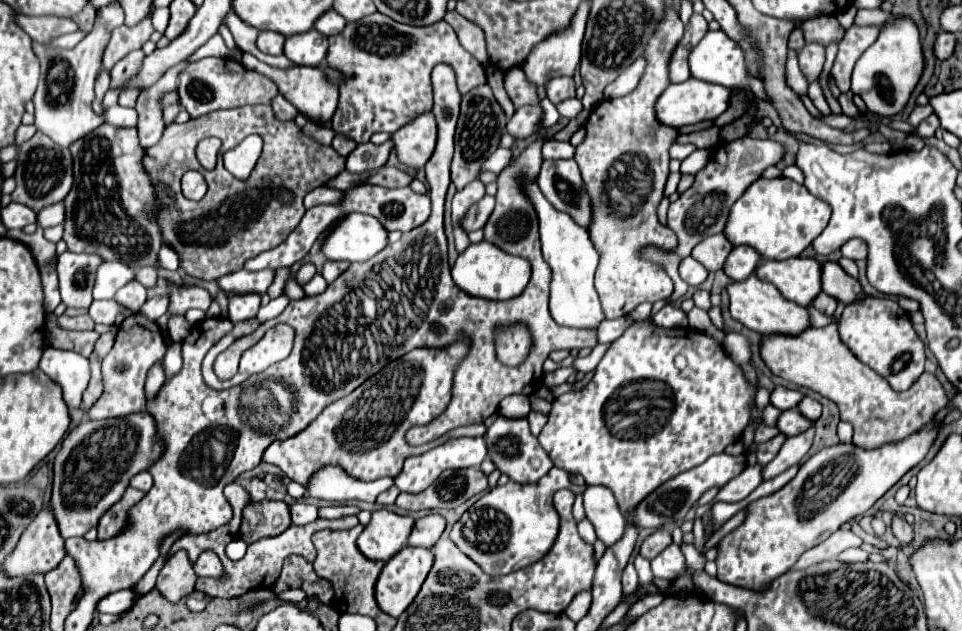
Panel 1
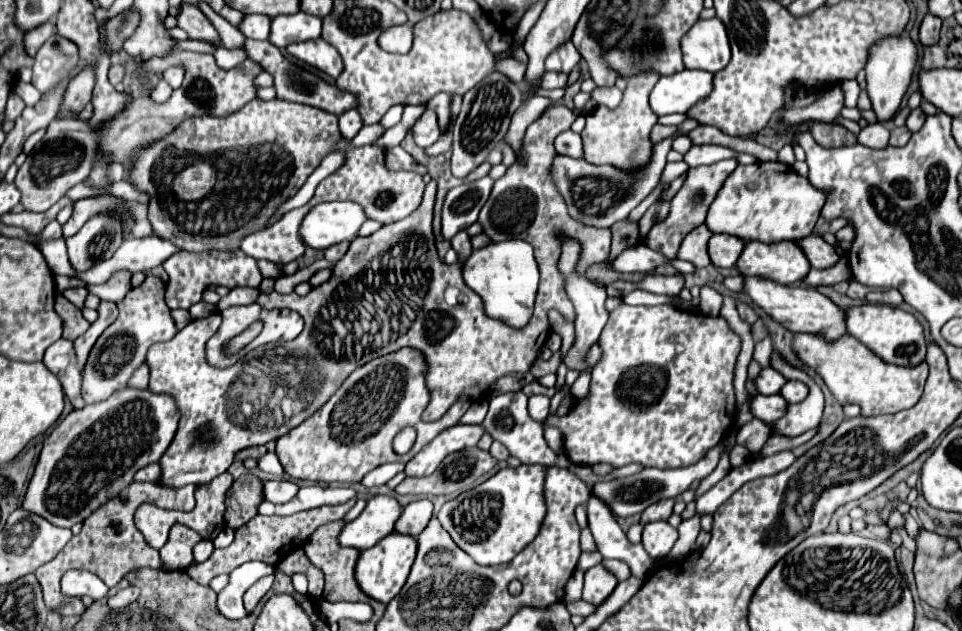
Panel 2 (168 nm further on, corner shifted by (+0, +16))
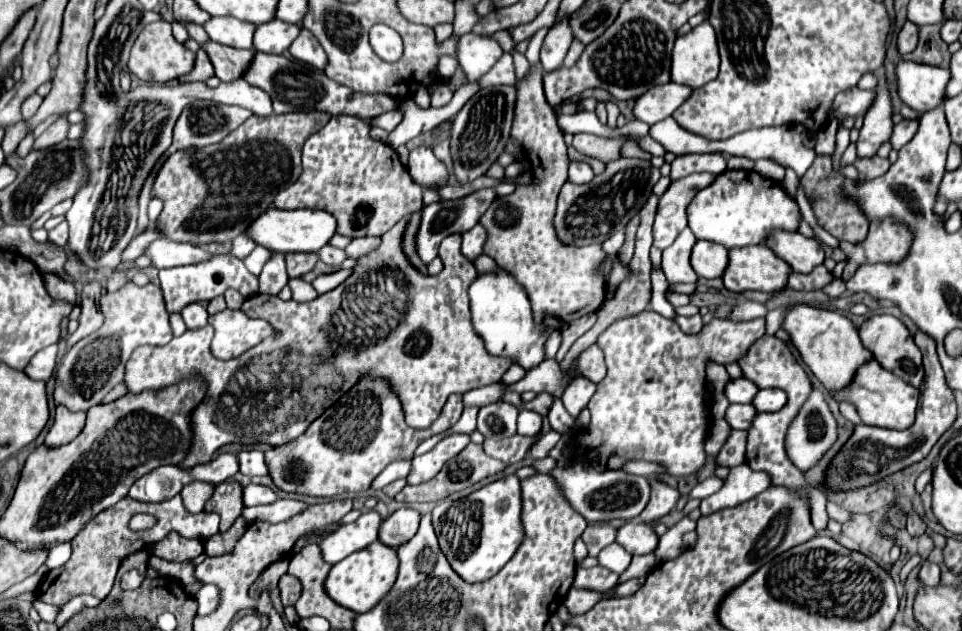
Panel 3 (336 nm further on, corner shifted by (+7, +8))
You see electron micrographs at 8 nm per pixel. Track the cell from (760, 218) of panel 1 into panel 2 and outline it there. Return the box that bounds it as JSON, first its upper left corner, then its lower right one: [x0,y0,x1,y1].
[705,162,825,242]

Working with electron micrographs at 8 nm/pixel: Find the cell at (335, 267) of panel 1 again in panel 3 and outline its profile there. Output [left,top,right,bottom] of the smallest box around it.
[318,244,346,266]

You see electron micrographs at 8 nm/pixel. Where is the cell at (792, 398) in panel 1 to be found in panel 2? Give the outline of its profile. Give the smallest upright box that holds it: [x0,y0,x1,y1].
[755,368,787,396]

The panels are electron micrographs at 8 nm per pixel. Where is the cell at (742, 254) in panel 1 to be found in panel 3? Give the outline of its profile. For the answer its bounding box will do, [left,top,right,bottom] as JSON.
[692,242,728,278]

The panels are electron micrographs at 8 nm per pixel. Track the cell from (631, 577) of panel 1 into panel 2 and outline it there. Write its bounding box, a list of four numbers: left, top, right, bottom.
[603,560,631,580]

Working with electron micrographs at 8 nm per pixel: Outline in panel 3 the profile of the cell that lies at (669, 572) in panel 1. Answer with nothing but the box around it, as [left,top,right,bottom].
[616,522,658,556]

